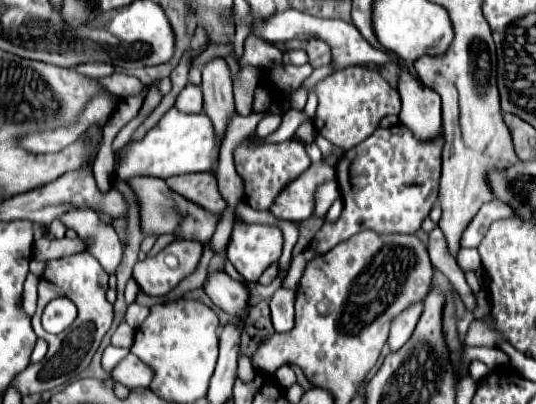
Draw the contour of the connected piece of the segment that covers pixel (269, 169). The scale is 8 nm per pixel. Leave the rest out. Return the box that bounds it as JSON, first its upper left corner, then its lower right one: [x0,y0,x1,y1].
[234,137,312,209]

